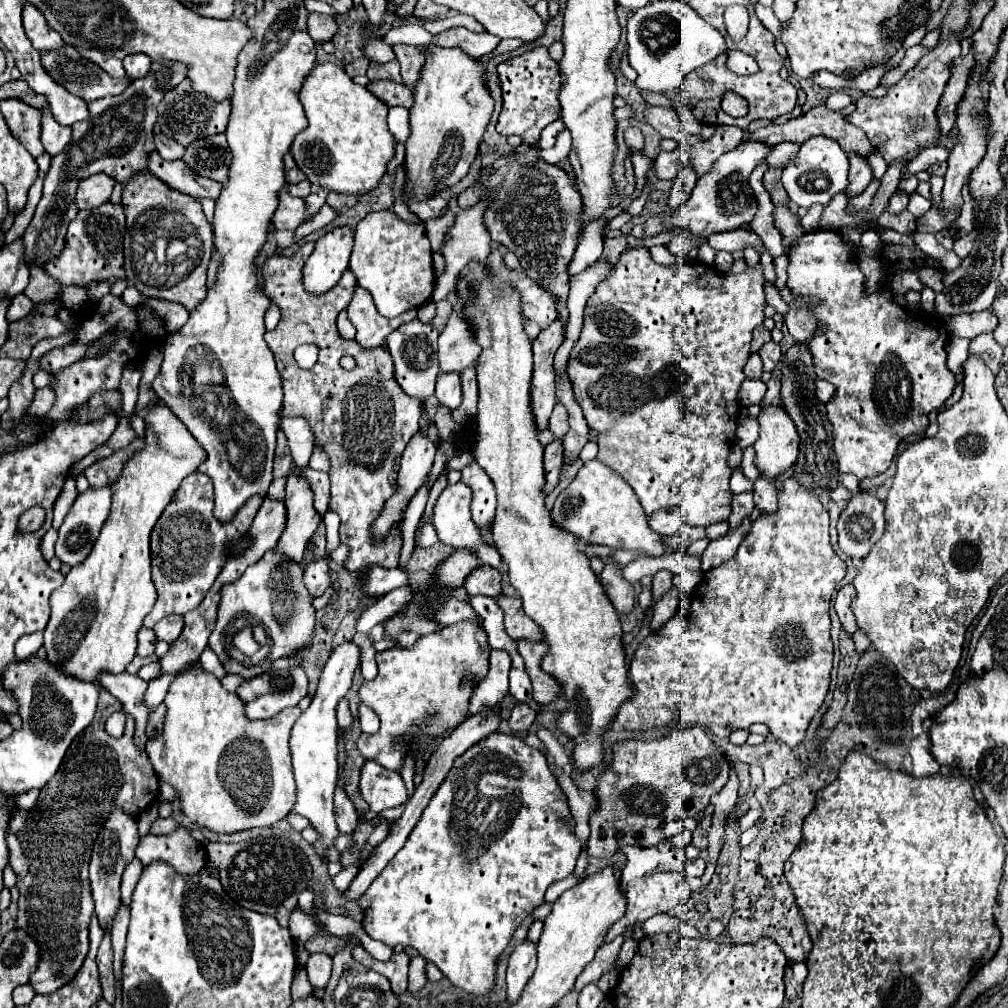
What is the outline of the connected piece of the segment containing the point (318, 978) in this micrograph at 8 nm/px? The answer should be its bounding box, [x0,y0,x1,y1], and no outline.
[306,953,332,989]

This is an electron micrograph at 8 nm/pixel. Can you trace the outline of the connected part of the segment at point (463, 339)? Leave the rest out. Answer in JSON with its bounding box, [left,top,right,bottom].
[438,311,480,373]

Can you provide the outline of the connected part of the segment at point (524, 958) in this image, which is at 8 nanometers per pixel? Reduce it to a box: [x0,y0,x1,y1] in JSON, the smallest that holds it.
[506,939,536,1003]

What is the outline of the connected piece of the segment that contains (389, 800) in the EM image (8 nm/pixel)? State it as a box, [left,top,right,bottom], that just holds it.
[360,761,408,815]

